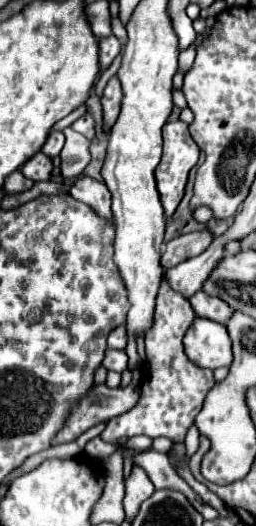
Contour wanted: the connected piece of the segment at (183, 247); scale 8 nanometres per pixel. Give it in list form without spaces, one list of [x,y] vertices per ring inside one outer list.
[[[208,230],[202,232],[190,232],[190,234],[182,234],[172,238],[170,242],[166,242],[164,252],[162,252],[162,268],[172,268],[188,258],[194,258],[198,254],[202,254],[210,242],[212,242],[212,234]]]

